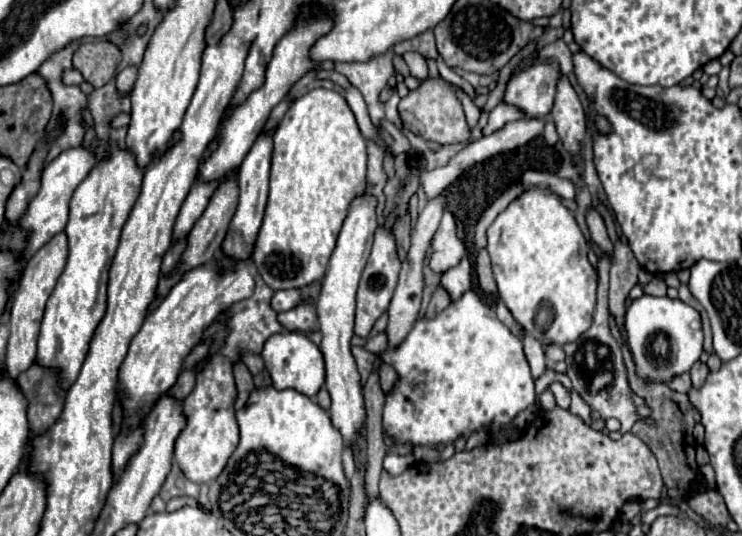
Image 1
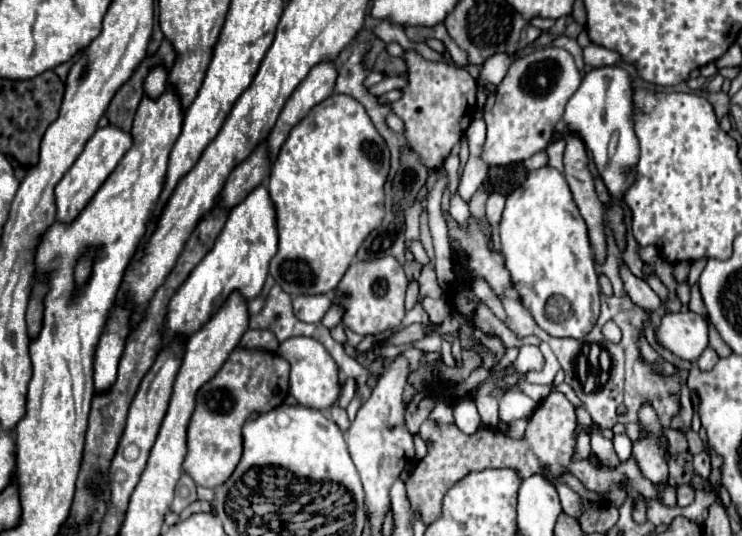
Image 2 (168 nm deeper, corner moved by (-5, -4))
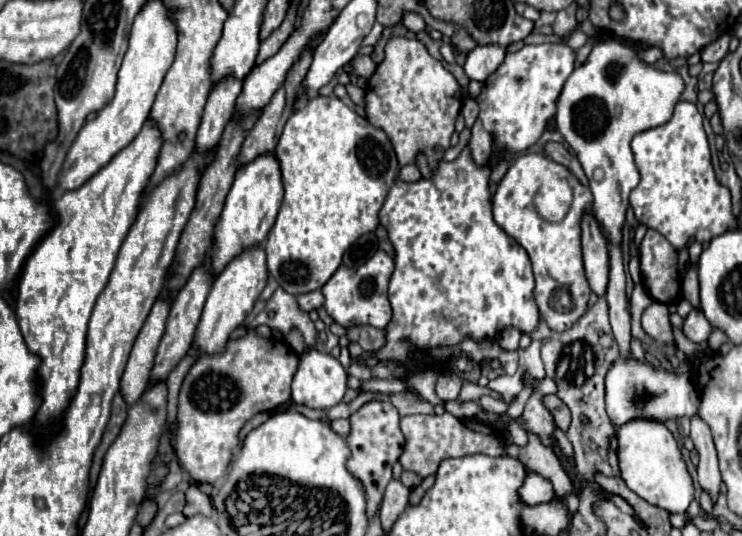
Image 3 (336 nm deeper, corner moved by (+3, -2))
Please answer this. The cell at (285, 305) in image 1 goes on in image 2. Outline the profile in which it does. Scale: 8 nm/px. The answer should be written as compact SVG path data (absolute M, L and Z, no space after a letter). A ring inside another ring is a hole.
M298 295L292 299L294 315L304 323L320 323L330 305L332 301L326 295Z

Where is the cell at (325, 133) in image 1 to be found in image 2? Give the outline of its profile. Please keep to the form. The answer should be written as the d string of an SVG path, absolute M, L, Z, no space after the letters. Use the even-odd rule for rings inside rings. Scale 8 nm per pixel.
M332 93L310 109L310 113L290 131L272 165L268 191L276 211L278 253L270 261L270 275L292 297L330 293L338 287L346 269L356 257L358 247L384 217L384 181L388 175L390 153L378 135L364 107L348 95Z

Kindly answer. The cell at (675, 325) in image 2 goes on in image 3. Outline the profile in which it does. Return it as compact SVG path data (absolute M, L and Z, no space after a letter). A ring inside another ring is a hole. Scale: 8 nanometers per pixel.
M692 309L684 319L684 335L694 343L706 343L706 337L710 337L710 333L712 325L706 321L706 315L700 309Z

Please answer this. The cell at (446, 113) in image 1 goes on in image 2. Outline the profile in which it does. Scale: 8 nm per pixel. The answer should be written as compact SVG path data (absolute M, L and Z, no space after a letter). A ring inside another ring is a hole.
M406 53L404 61L408 65L408 87L400 101L392 103L392 111L406 125L406 139L410 147L420 155L422 163L430 171L440 167L450 153L450 149L466 133L472 115L476 111L476 79L462 67L452 67L446 63L432 63L416 53Z

